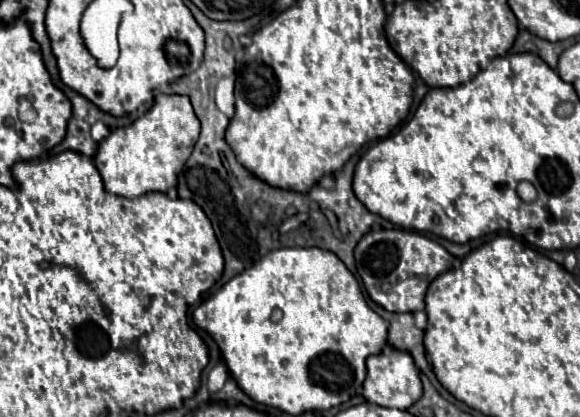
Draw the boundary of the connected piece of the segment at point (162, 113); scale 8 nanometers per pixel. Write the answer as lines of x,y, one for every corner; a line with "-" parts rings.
157,93
155,105
135,123
113,129
107,139
99,143
93,163
109,193
121,197
139,197
151,191
165,193
177,185
177,177
189,159
193,145
199,137
199,119
193,115
189,99
183,95

